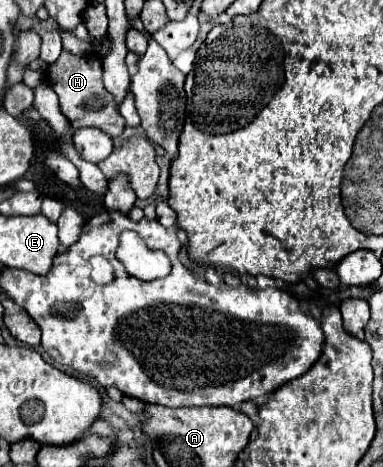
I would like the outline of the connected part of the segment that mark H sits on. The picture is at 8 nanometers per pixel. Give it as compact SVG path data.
M62 50L60 58L48 66L46 70L46 80L54 88L54 92L60 98L60 110L68 118L68 122L74 128L84 128L84 126L96 126L110 134L112 138L120 136L122 130L126 128L126 122L122 122L122 116L118 112L118 106L114 106L114 100L106 92L102 84L102 60L100 56L74 56L68 50Z

